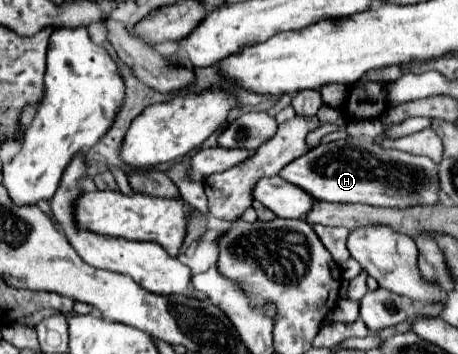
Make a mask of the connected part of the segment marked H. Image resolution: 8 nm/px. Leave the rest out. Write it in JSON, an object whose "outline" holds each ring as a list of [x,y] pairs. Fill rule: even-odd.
{"outline":[[[347,137],[343,141],[319,145],[281,169],[281,177],[305,189],[319,201],[329,203],[365,203],[373,207],[415,207],[437,205],[439,201],[439,165],[429,157],[409,155],[405,151],[383,149],[373,141]]]}

